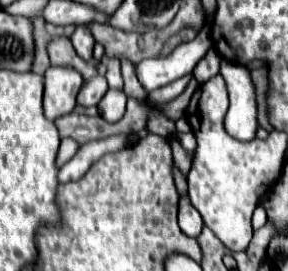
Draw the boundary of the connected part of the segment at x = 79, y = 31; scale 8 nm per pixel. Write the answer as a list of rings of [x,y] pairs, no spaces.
[[[77,25],[75,27],[75,31],[71,35],[71,43],[73,43],[73,47],[75,47],[75,51],[77,51],[79,57],[83,57],[85,61],[91,59],[95,39],[93,39],[93,33],[89,31],[87,25]]]

